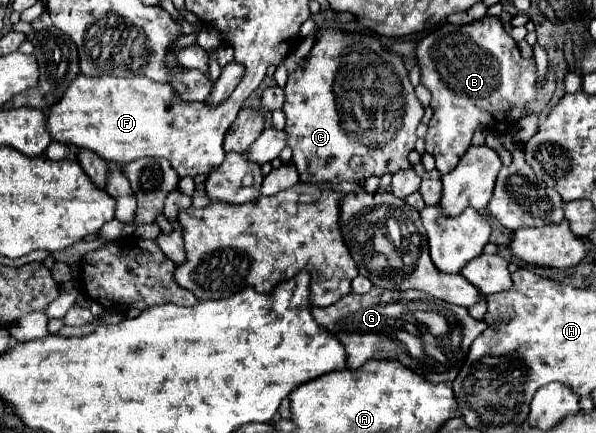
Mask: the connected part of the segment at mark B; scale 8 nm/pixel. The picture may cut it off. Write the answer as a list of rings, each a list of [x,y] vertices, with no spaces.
[[[483,17],[469,25],[443,25],[439,31],[429,33],[423,41],[417,45],[417,63],[421,67],[421,83],[431,91],[431,109],[433,117],[429,121],[427,129],[427,153],[435,157],[437,171],[441,175],[455,169],[463,153],[469,149],[473,133],[477,127],[489,129],[489,133],[503,133],[515,127],[523,117],[527,115],[541,115],[543,109],[549,105],[555,87],[557,77],[555,69],[547,67],[547,73],[543,77],[543,83],[537,83],[537,65],[533,59],[525,59],[517,47],[517,43],[509,37],[509,33],[503,29],[499,17]]]

